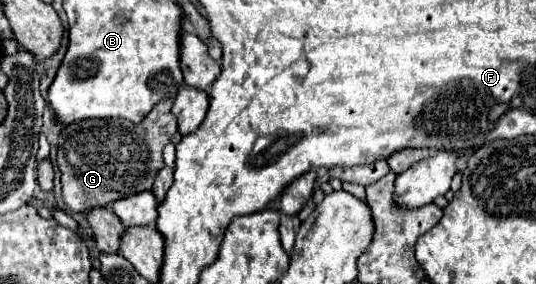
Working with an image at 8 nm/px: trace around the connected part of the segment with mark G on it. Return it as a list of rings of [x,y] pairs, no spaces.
[[[171,99],[157,103],[139,125],[113,119],[111,127],[111,119],[85,119],[63,127],[57,165],[61,171],[63,201],[73,213],[85,213],[89,207],[109,207],[117,199],[151,189],[157,171],[163,167],[163,149],[177,133],[171,105]]]

